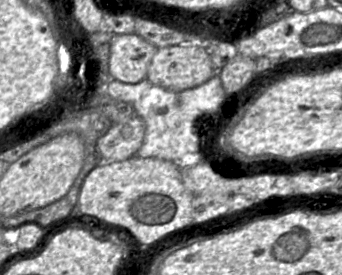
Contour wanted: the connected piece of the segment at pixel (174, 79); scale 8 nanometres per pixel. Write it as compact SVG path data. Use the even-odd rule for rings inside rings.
M175 45L158 48L149 64L146 79L156 86L181 92L202 85L214 75L206 49Z

